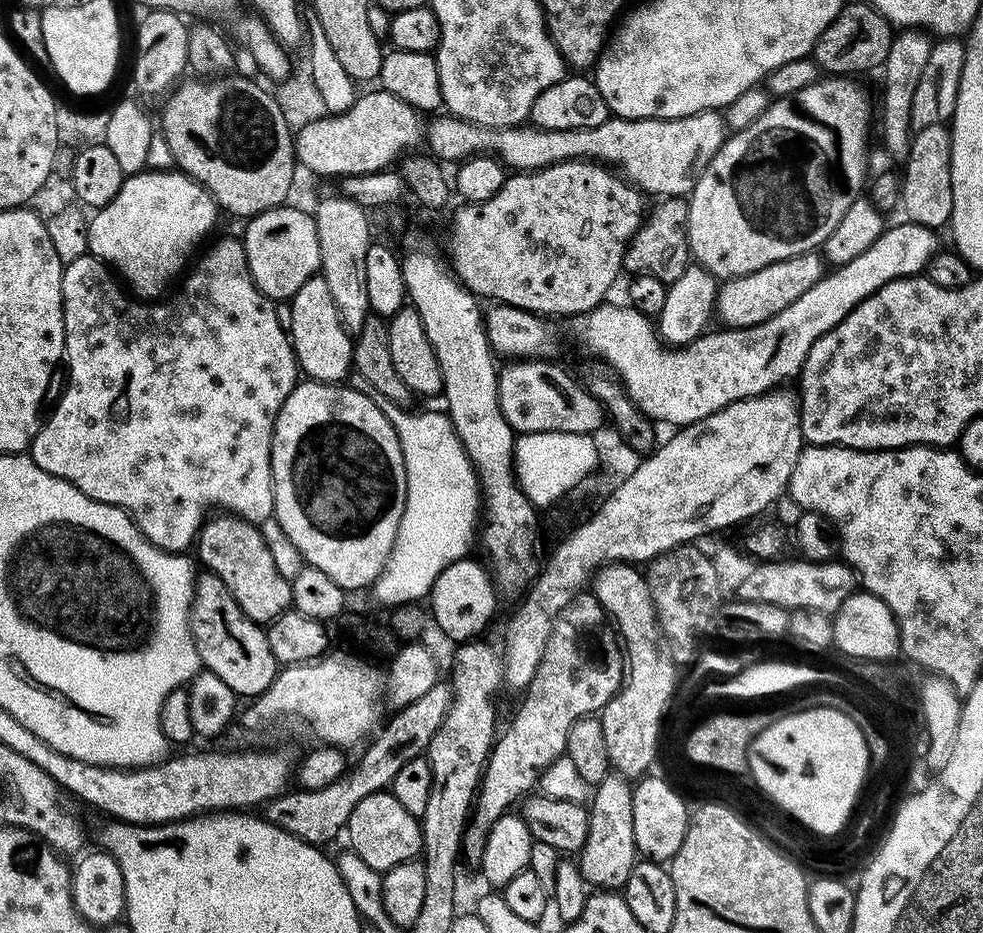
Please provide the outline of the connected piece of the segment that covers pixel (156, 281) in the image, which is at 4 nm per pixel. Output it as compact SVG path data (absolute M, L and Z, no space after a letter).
M143 170L129 175L123 186L118 190L118 194L114 194L114 198L108 203L105 208L95 209L94 215L89 219L88 222L88 250L91 255L96 256L99 260L104 261L105 265L111 266L121 277L122 275L128 279L127 287L131 289L133 293L137 292L138 295L144 296L140 298L160 298L164 292L164 287L175 278L176 275L179 277L181 273L185 271L184 259L191 254L196 248L196 243L211 230L216 224L216 212L218 213L218 205L215 198L212 197L212 193L207 192L198 181L192 179L184 172L179 170L167 170L167 171L153 171Z

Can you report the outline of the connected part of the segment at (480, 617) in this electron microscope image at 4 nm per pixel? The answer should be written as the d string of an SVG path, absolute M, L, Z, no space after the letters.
M465 558L446 566L446 570L438 574L430 593L430 613L435 627L440 627L455 642L471 642L477 639L496 612L497 589L494 587L493 577L483 563L480 565L472 559Z

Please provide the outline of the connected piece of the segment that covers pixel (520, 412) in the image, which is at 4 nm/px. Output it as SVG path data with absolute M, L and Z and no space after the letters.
M540 358L509 361L499 369L499 406L515 433L582 433L591 435L606 422L605 410L588 389L567 372Z

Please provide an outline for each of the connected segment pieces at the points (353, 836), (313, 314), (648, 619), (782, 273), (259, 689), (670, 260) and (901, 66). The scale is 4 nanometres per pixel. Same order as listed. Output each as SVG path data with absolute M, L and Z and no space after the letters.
M383 790L366 796L356 804L345 827L349 847L371 869L385 872L404 862L415 861L422 853L422 828L391 792Z
M311 276L302 282L300 289L292 295L290 301L292 313L286 316L286 328L292 341L292 353L296 355L299 371L304 372L309 381L322 384L340 384L349 379L353 371L353 337L340 321L338 306L330 295L330 286L326 286L323 276Z
M623 562L605 564L603 568L596 569L596 575L590 584L596 601L603 606L605 613L610 617L611 623L626 645L626 679L620 691L614 698L610 698L610 702L598 716L602 734L606 734L606 754L609 765L625 778L643 777L651 769L648 767L656 760L656 747L660 744L660 723L664 720L664 711L667 710L671 700L673 703L678 692L678 687L676 688L678 665L670 651L668 637L660 628L660 618L656 613L652 586L647 575L640 571L641 569L634 564Z
M813 250L762 266L745 276L725 279L716 294L715 315L718 320L720 316L721 325L729 328L749 328L761 324L778 314L778 310L786 310L790 302L798 302L798 298L802 298L802 294L806 294L806 290L810 290L810 286L814 286L814 282L824 275L826 261L819 251Z
M205 571L203 573L204 577L197 579L194 584L194 595L192 597L192 637L194 638L194 642L196 643L196 649L198 650L198 654L200 655L201 665L207 671L213 672L222 680L222 682L226 682L228 686L230 686L230 690L236 693L237 697L244 698L244 696L248 696L247 698L255 698L257 696L262 695L263 692L268 689L270 686L270 682L274 682L274 678L276 677L276 673L278 671L278 663L271 652L270 642L268 641L267 631L261 625L255 624L252 619L250 619L246 613L242 610L242 606L238 606L238 602L232 595L230 594L230 590L224 585L222 578L216 576L215 572Z
M664 198L659 201L656 209L645 215L643 224L636 232L636 237L630 241L624 252L625 273L652 275L664 285L678 282L690 263L688 249L687 222L688 200L684 198Z
M906 28L897 31L892 37L890 54L884 59L884 114L880 120L880 136L884 139L884 148L897 162L908 159L912 145L912 119L910 106L914 106L914 94L918 90L918 82L922 78L922 70L926 70L926 61L932 53L934 40L927 31L919 28Z

